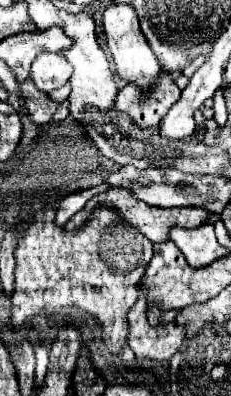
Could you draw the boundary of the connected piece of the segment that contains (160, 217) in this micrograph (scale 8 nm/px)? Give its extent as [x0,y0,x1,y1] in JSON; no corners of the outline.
[66,190,208,242]

